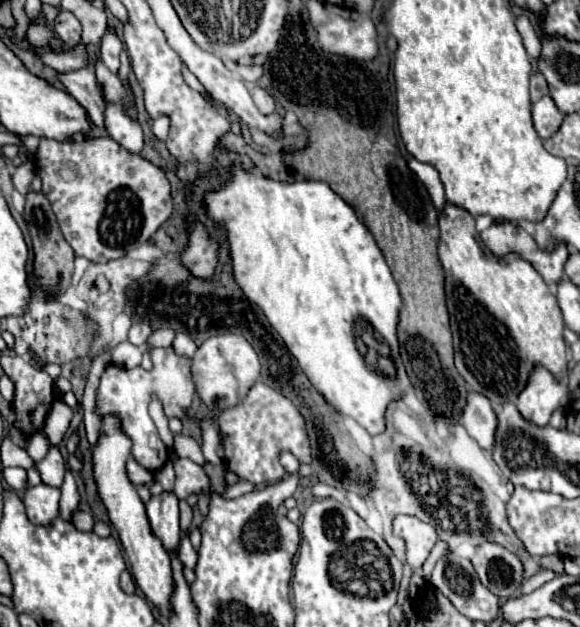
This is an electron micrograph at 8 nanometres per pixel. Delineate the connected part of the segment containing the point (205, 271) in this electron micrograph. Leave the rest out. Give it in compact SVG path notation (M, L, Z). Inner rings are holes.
M196 225L194 233L190 235L190 245L180 255L180 259L194 277L212 277L216 259L218 259L216 251L218 251L218 245L208 239L202 225Z

